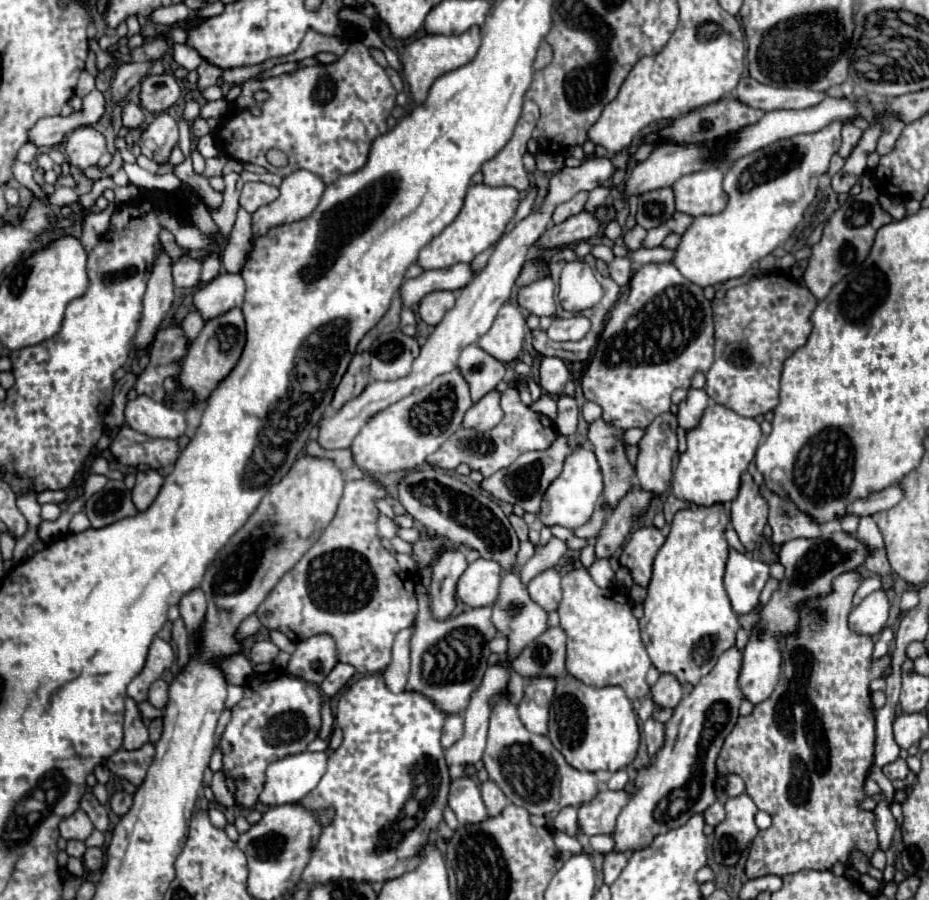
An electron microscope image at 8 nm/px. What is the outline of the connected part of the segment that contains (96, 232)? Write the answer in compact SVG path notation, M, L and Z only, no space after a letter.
M110 203L105 212L89 212L85 216L85 226L83 226L83 246L87 248L87 254L93 250L93 246L99 242L99 238L105 234L105 230L109 228L109 220L111 214L116 209L115 203Z

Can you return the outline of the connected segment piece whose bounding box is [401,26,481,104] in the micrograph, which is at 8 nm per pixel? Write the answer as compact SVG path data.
M479 26L475 28L469 28L467 32L463 34L457 34L457 36L433 36L433 34L427 34L427 36L421 36L417 40L413 40L403 56L401 56L401 62L403 62L403 74L405 74L405 80L409 84L409 90L411 90L411 96L417 104L421 104L425 98L427 98L427 92L431 88L431 84L443 76L445 72L451 72L451 70L457 70L461 66L465 66L467 62L471 62L477 54L481 46L481 34L479 34Z

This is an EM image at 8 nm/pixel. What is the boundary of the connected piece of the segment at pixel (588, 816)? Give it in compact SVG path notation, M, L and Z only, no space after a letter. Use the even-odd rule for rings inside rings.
M601 788L599 796L591 800L591 804L581 804L577 808L579 834L595 836L595 834L611 834L615 828L615 820L621 808L629 802L631 794L627 790L607 790Z

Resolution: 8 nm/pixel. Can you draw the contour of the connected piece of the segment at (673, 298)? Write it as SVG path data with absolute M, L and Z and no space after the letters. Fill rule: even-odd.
M651 262L651 264L641 266L641 268L633 274L633 278L631 278L631 282L629 282L629 292L627 292L623 298L619 298L617 304L615 304L615 308L611 310L611 316L609 316L609 320L607 320L607 324L605 324L605 330L603 330L603 334L599 336L595 354L593 354L593 358L591 358L591 362L589 362L589 368L587 368L585 376L583 376L583 394L585 394L587 400L597 402L597 404L603 408L603 420L605 420L605 422L615 424L615 426L619 426L619 428L623 428L623 430L627 430L627 428L647 428L659 414L669 412L669 406L671 406L671 392L673 392L675 388L689 388L689 386L691 386L691 378L693 378L697 372L707 372L707 370L711 368L711 364L713 364L713 316L711 316L711 300L707 300L707 298L703 296L703 288L701 288L701 286L697 286L697 284L689 282L687 278L683 278L683 276L679 274L679 270L677 270L671 262L661 262L661 264Z

